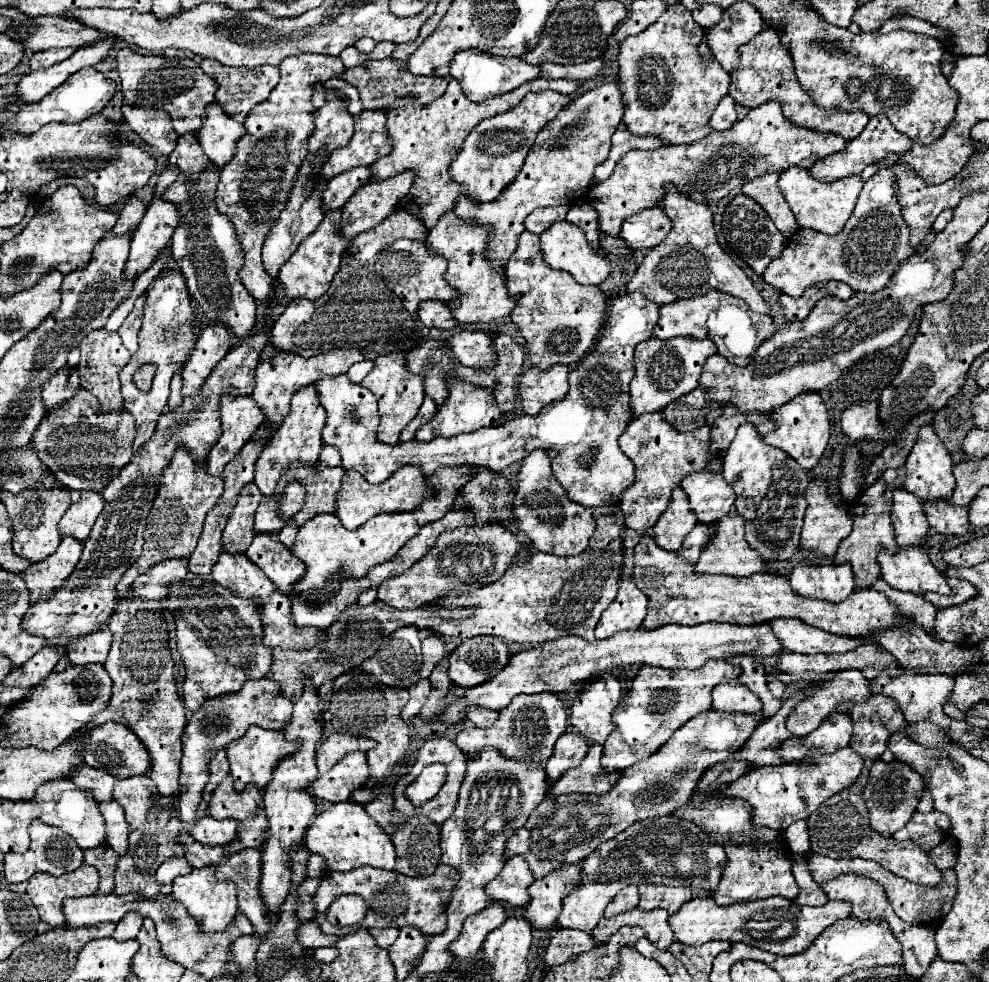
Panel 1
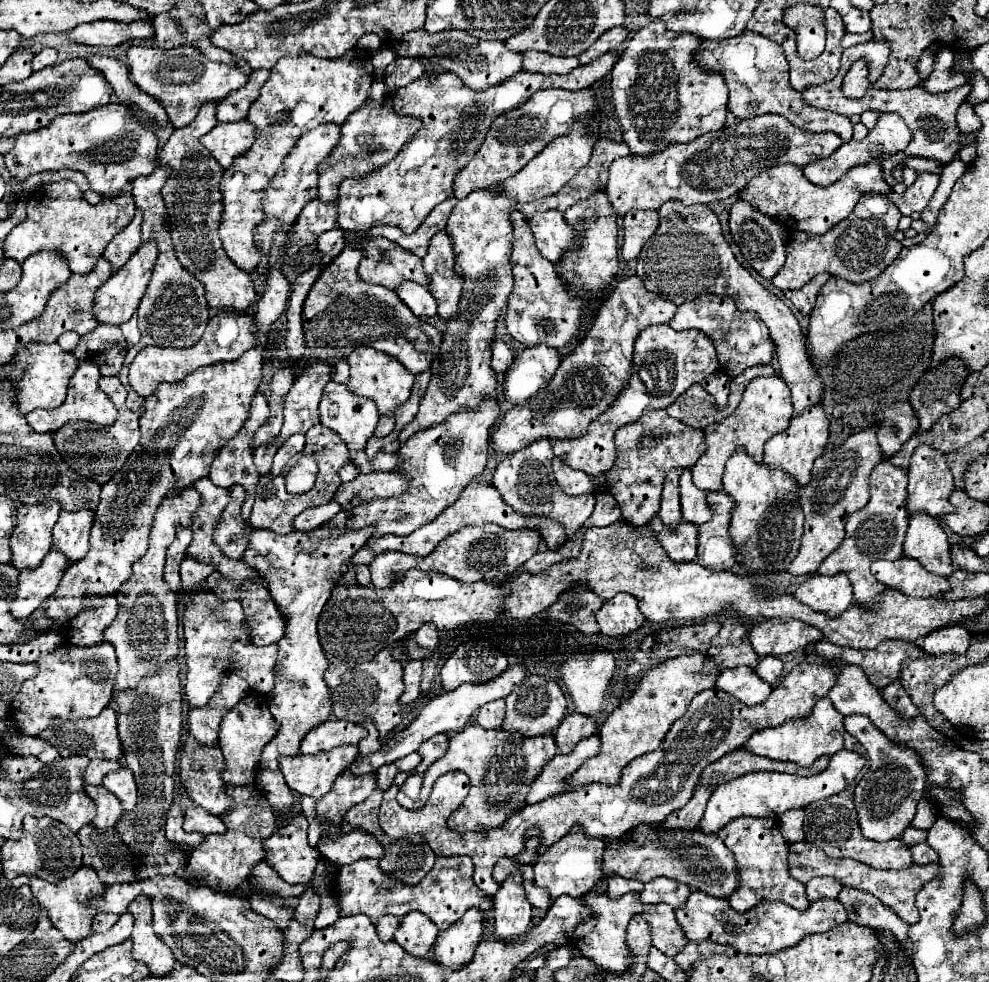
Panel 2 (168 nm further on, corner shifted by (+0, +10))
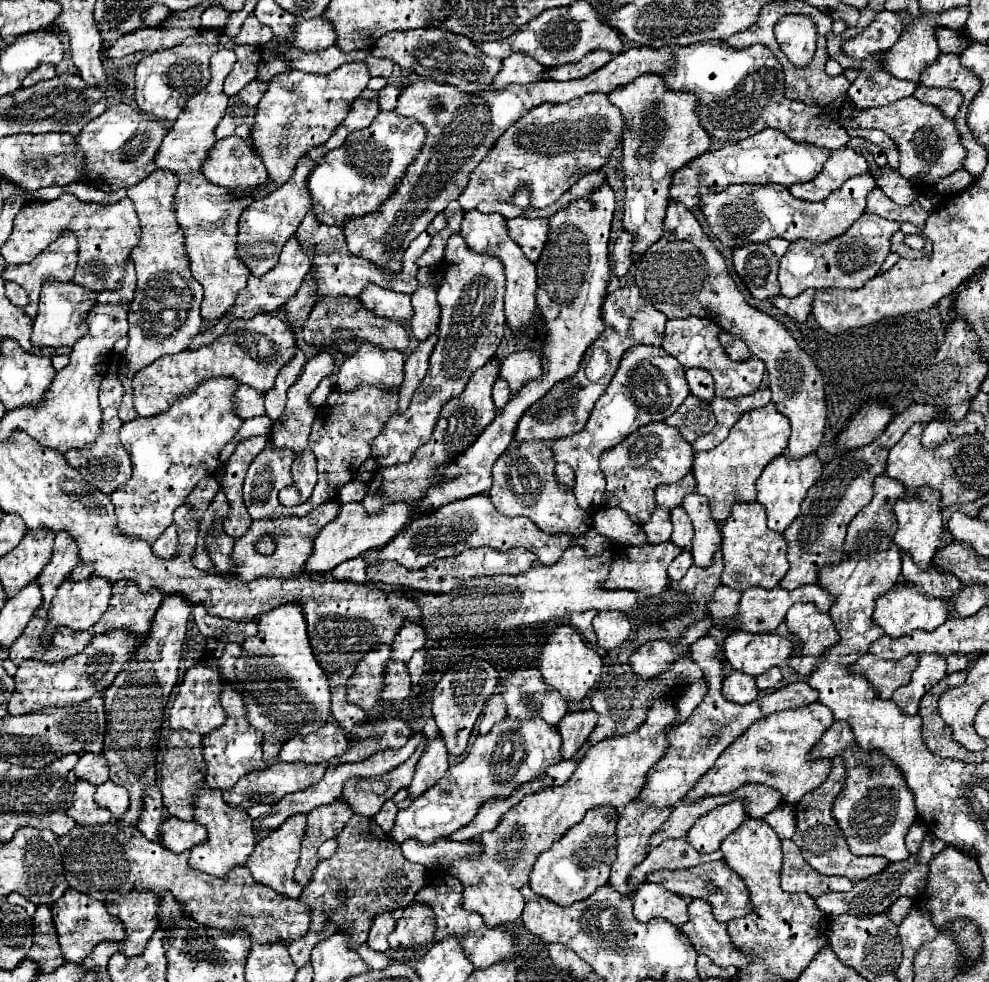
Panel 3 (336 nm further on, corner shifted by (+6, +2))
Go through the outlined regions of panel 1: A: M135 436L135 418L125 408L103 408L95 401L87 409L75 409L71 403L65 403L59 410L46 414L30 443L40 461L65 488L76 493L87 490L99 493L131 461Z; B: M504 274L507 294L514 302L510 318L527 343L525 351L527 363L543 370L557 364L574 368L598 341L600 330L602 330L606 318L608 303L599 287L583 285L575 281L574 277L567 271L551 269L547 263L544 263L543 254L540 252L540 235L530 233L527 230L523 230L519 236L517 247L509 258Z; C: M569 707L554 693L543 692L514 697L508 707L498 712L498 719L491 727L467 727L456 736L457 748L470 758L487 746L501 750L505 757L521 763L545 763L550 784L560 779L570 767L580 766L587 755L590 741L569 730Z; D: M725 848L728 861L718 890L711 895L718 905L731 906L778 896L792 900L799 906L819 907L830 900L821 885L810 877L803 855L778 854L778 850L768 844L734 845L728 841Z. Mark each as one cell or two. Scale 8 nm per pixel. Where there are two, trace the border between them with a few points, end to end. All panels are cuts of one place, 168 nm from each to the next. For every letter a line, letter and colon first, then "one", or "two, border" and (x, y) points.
A: one
B: one
C: two, border (569, 730), (554, 743), (552, 753), (544, 762)
D: two, border (791, 855), (792, 871), (798, 889), (794, 900)

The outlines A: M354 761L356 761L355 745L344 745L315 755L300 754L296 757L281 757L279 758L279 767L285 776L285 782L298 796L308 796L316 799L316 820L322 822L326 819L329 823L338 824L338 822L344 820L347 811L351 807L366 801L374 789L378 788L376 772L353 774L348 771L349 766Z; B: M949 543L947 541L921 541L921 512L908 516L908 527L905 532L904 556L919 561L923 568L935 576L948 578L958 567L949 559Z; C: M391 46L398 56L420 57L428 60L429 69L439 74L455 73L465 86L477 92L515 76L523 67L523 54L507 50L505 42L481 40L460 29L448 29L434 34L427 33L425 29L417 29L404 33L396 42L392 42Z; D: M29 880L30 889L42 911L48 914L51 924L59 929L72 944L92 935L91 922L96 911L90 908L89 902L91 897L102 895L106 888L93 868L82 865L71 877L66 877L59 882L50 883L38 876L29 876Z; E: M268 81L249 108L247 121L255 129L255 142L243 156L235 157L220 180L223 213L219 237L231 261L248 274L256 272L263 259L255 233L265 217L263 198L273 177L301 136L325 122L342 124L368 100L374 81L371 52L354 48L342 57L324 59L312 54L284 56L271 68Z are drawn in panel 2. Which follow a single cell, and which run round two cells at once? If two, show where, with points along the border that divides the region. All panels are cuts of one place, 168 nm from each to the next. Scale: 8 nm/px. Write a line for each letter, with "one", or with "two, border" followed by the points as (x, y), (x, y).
A: two, border (347, 770), (342, 771), (334, 780), (331, 788), (316, 800)
B: one
C: one
D: one
E: one

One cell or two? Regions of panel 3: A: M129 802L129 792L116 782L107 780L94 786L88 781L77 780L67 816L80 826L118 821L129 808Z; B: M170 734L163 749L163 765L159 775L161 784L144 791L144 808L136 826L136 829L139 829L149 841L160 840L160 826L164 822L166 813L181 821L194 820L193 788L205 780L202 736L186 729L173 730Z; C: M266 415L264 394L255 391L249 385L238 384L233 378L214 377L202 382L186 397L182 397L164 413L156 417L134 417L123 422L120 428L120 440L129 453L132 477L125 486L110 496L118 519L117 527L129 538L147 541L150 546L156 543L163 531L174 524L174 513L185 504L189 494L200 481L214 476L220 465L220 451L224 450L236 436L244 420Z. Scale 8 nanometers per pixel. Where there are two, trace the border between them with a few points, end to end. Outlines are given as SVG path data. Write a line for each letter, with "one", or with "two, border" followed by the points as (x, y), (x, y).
A: two, border (96, 786), (93, 799), (112, 815), (113, 820)
B: two, border (160, 786), (161, 802), (165, 813)
C: two, border (238, 384), (234, 392), (234, 409), (235, 413), (243, 420)

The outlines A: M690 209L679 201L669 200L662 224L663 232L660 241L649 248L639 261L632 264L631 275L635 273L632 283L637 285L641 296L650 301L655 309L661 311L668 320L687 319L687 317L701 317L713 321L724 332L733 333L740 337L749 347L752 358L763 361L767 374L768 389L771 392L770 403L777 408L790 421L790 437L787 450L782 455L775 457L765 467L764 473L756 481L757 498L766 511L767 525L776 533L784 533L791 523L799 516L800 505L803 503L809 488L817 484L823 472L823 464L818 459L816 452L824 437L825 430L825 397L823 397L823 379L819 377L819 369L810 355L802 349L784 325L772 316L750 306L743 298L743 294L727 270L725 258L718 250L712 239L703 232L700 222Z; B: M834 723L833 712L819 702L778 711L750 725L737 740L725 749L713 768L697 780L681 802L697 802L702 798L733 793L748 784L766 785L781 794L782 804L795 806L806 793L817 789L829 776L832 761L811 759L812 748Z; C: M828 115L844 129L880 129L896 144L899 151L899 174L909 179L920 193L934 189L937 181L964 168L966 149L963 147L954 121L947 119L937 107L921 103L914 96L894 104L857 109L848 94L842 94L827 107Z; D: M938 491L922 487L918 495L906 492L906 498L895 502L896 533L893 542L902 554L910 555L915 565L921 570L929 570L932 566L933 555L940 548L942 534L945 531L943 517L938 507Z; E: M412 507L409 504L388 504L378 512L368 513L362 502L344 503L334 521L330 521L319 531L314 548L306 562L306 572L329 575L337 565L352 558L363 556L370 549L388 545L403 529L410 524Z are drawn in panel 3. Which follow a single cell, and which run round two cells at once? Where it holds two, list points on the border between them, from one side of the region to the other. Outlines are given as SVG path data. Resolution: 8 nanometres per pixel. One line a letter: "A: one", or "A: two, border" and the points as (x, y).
A: two, border (786, 452), (785, 454), (790, 458), (801, 458), (811, 452), (815, 453)
B: one
C: one
D: one
E: one

